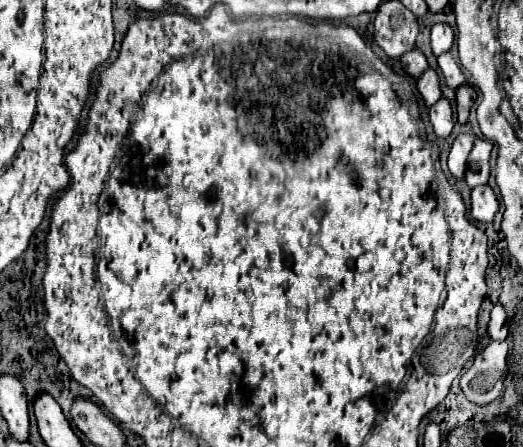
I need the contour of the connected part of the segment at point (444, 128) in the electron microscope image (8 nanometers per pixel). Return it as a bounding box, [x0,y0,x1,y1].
[430,98,454,138]

